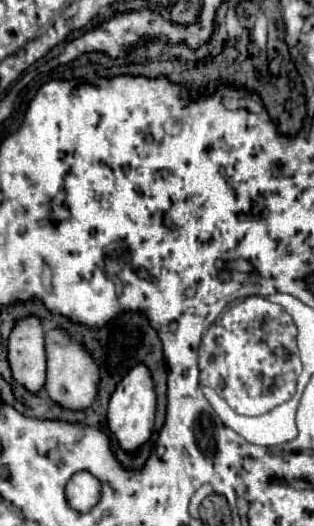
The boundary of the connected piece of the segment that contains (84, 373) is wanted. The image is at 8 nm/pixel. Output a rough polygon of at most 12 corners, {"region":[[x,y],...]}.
{"region":[[61,329],[45,333],[45,393],[63,409],[89,409],[99,369]]}

